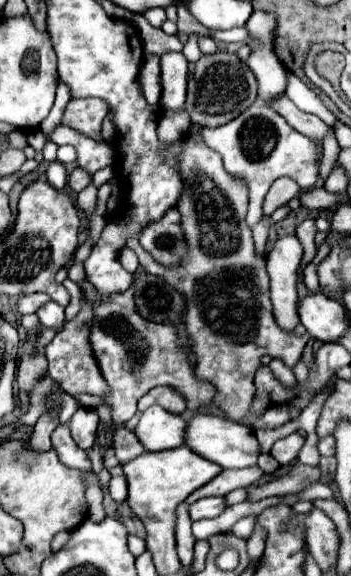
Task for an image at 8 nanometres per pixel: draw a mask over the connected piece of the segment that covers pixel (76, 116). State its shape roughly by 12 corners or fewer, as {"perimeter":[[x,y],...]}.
{"perimeter":[[71,98],[61,124],[103,142],[105,100]]}

